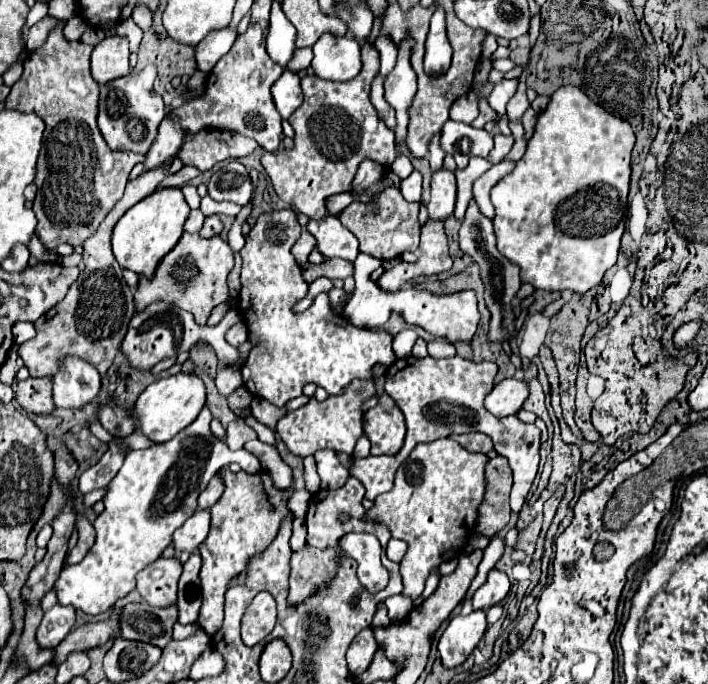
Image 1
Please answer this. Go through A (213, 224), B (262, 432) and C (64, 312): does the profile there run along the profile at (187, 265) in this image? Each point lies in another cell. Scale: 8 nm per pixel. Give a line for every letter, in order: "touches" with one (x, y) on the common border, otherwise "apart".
A: touches (207, 237)
B: apart
C: touches (134, 301)

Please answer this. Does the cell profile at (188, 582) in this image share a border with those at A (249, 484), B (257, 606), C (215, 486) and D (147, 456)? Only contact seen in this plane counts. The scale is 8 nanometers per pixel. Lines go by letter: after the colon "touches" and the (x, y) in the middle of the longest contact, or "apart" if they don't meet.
A: touches (201, 585)
B: apart
C: apart
D: apart

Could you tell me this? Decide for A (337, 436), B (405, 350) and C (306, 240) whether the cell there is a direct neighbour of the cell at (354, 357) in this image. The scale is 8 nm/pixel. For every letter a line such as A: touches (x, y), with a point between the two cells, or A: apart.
A: touches (360, 377)
B: touches (392, 348)
C: touches (291, 249)

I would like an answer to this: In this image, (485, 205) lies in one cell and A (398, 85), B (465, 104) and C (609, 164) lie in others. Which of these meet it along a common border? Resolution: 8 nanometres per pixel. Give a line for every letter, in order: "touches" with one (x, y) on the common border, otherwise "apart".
A: apart
B: apart
C: touches (493, 187)

